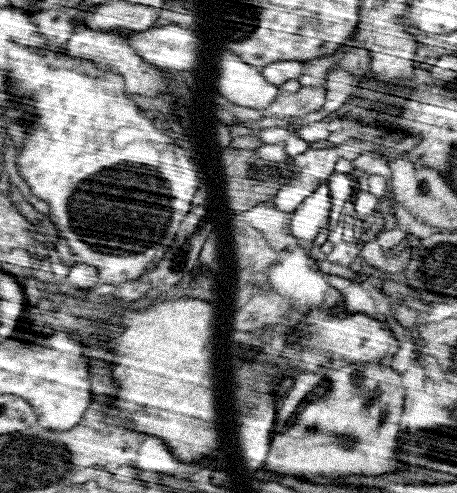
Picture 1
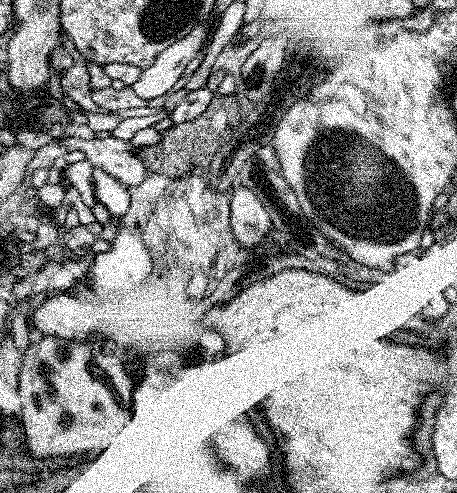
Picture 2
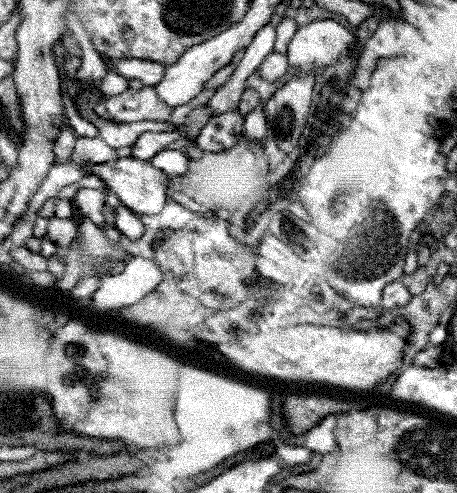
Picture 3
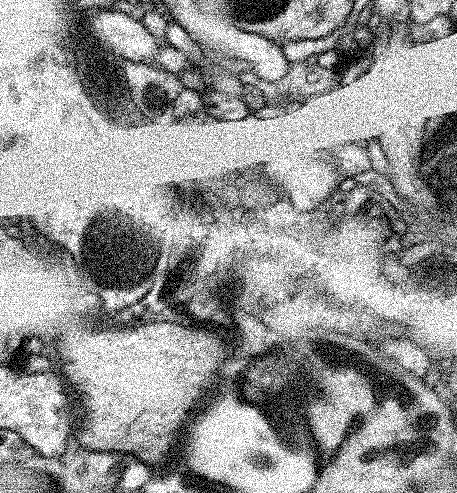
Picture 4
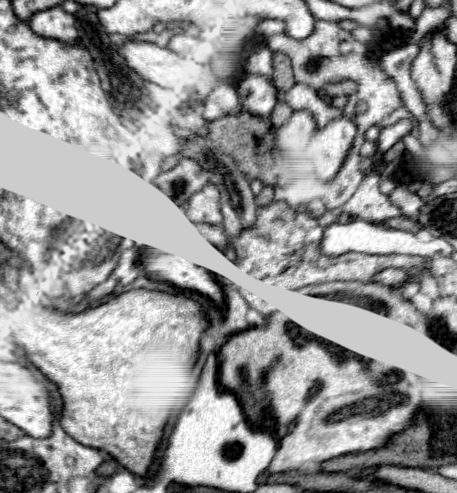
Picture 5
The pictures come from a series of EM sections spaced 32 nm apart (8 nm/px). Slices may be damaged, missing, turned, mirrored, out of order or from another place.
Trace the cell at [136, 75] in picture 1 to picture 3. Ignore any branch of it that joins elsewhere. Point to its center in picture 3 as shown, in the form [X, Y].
[393, 37]

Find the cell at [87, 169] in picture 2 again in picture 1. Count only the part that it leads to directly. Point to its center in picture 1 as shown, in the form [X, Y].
[340, 185]

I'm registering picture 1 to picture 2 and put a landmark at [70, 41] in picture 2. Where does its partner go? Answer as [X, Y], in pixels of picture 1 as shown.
[346, 39]

